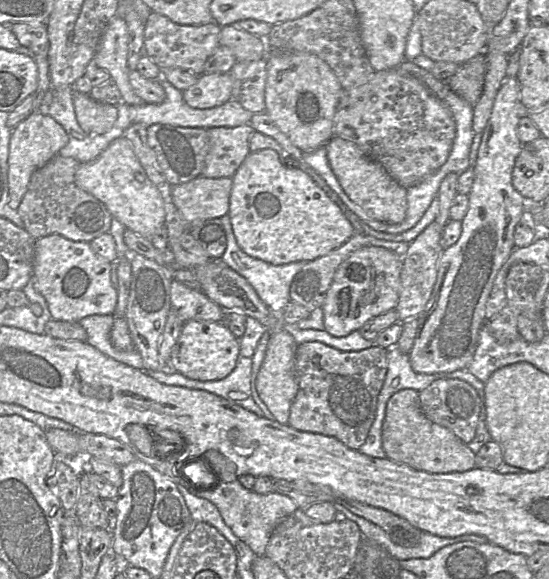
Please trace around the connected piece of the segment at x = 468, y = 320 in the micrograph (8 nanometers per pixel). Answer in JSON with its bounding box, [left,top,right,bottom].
[409,77,529,374]

